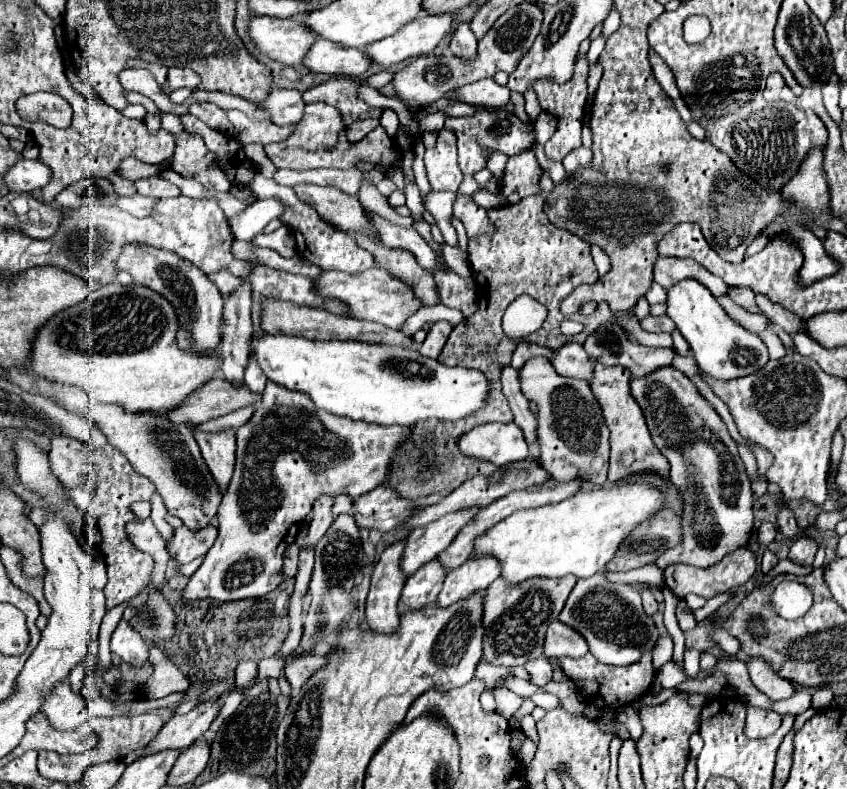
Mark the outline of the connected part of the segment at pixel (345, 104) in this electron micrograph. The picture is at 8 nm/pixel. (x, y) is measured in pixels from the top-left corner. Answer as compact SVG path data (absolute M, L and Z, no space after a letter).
M329 78L327 82L309 88L303 92L305 104L313 102L325 102L329 106L335 106L345 122L345 126L353 124L355 120L365 120L365 118L379 118L381 108L373 108L365 102L359 100L359 86L365 84L363 80L355 78Z

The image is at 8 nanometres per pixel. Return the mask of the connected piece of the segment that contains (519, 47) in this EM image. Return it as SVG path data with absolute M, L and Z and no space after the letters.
M523 2L519 6L511 6L505 14L497 18L493 28L479 40L477 44L477 58L475 60L459 60L457 56L435 56L427 54L417 60L413 60L409 66L405 66L401 72L395 74L393 78L393 88L399 92L401 100L409 102L413 108L423 106L427 102L443 98L449 90L471 84L481 78L491 78L495 72L503 70L511 74L523 54L529 52L533 40L537 38L543 22L543 12L537 4Z

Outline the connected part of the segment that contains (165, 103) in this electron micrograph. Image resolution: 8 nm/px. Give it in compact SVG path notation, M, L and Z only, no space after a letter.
M127 68L119 74L119 80L121 80L121 86L125 90L133 90L133 92L139 92L143 96L149 96L155 106L159 110L165 110L165 112L173 112L177 116L181 114L187 114L187 106L175 106L169 102L169 96L165 96L161 90L159 90L159 84L157 80L151 76L151 72L147 70L139 70L139 68Z

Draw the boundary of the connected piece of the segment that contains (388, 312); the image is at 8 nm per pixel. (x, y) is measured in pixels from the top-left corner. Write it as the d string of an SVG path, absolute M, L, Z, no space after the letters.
M373 266L367 272L361 274L345 274L345 272L333 272L333 270L325 270L321 272L317 278L311 280L315 292L325 298L325 300L339 300L341 304L345 304L347 316L349 318L357 318L357 320L369 320L369 322L379 322L385 324L389 328L401 328L401 324L405 322L407 316L411 316L415 310L419 310L419 300L415 298L413 290L393 278L389 272L385 272L379 266Z

